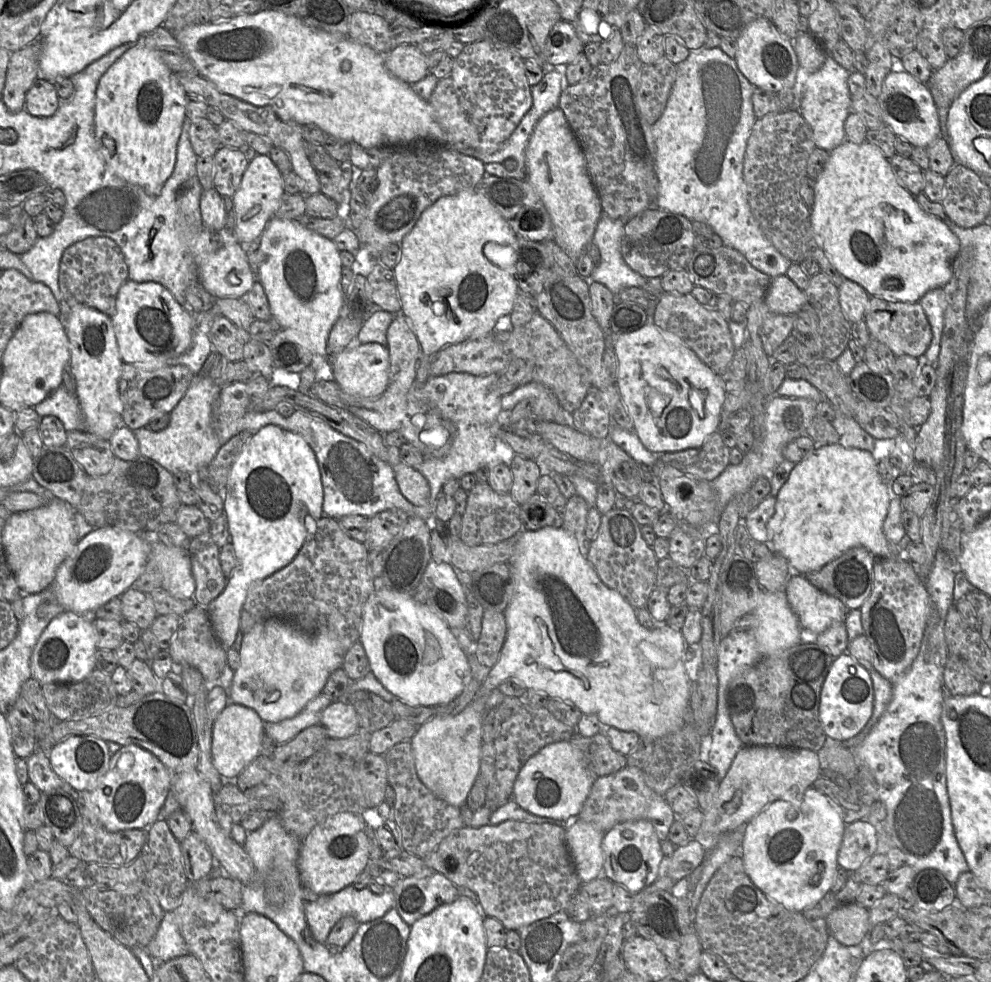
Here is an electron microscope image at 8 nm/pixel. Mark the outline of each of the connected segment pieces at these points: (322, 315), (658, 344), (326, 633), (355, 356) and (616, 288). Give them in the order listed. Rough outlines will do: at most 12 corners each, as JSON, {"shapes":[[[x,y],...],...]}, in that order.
{"shapes":[[[273,217],[259,281],[272,318],[326,355],[340,317],[333,240]],[[655,324],[611,331],[616,384],[651,452],[719,430],[721,375]],[[283,619],[242,635],[231,703],[264,723],[322,693],[346,652]],[[359,344],[330,356],[333,380],[347,394],[381,395],[389,350]],[[604,214],[592,242],[600,260],[590,280],[614,295],[642,287],[656,304],[660,277],[645,278],[624,261],[620,241],[625,223]]]}

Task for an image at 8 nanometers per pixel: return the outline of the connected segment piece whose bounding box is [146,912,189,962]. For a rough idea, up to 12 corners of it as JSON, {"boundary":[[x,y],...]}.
{"boundary":[[173,912],[146,947],[155,961],[189,954]]}

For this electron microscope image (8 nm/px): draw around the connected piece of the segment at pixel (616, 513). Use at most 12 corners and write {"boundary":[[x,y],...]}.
{"boundary":[[630,511],[602,515],[586,557],[634,609],[658,562]]}

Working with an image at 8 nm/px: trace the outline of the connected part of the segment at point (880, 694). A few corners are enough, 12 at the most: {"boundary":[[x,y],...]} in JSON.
{"boundary":[[876,669],[870,672],[874,702],[872,715],[856,736],[844,741],[854,749],[876,725],[893,692]]}

